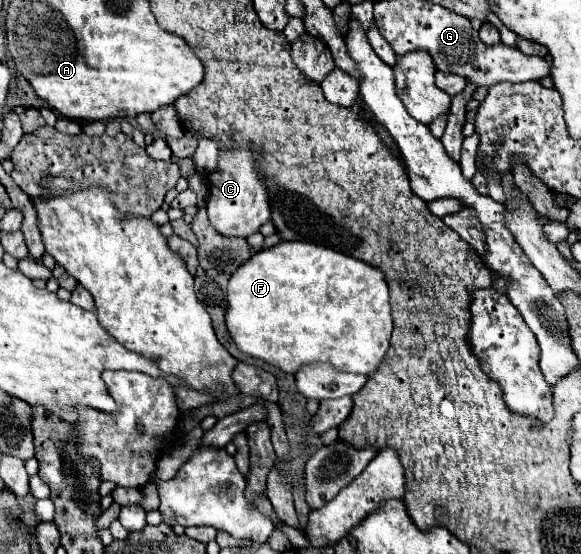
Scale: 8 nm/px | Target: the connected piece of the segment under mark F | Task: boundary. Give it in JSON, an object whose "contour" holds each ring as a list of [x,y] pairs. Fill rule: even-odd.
{"contour":[[[279,242],[241,264],[239,272],[233,272],[229,280],[225,320],[227,330],[241,352],[261,358],[285,372],[297,372],[303,364],[323,362],[341,372],[369,376],[383,360],[389,348],[385,342],[389,342],[393,330],[385,272],[313,242]]]}

